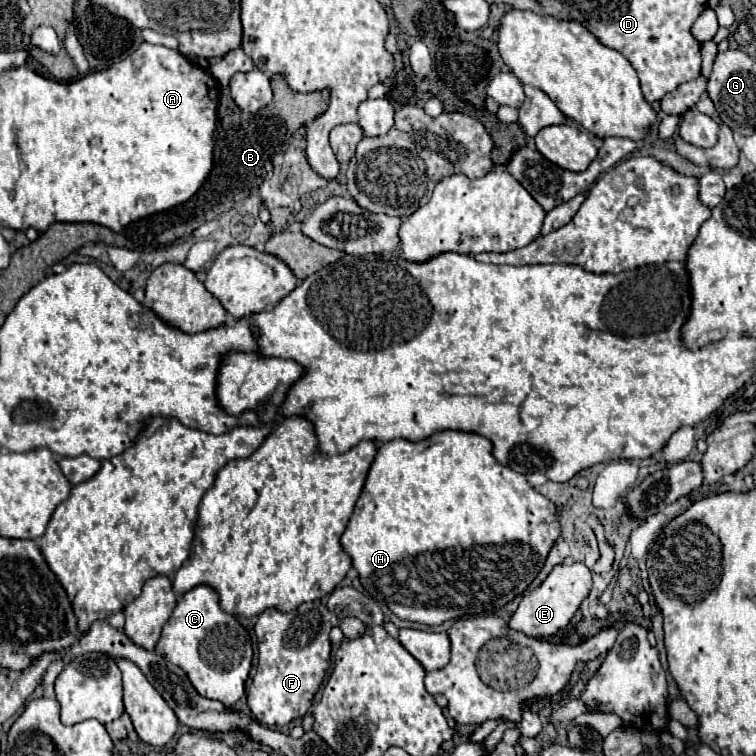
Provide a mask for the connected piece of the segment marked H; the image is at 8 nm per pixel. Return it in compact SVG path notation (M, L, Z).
M438 431L422 441L394 439L378 447L378 455L366 477L366 485L354 507L350 523L342 535L342 547L352 557L352 565L360 573L360 583L378 603L384 601L388 609L400 619L416 621L424 625L442 625L444 621L450 621L450 619L496 613L506 603L510 603L516 595L522 595L530 587L530 583L538 577L560 533L562 533L562 525L560 525L558 507L548 497L544 497L534 487L530 487L526 475L516 473L506 465L500 465L496 457L492 457L492 443L486 437L480 437L478 433L464 433L464 431Z

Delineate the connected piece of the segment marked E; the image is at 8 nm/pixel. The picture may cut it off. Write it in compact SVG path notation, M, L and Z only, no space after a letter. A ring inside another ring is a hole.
M574 561L570 565L564 565L564 563L556 565L540 587L524 595L524 599L520 601L520 607L516 609L508 625L530 637L556 635L560 629L564 629L572 621L574 613L578 611L580 603L588 597L590 589L592 589L592 573L584 563Z

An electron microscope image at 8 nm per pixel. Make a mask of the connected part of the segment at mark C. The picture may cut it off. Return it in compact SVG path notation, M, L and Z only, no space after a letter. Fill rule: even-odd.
M198 585L180 597L172 617L162 627L162 635L154 651L166 661L178 665L188 675L194 689L206 699L232 707L244 695L244 683L254 655L250 633L234 615L220 607L218 593L208 585Z

